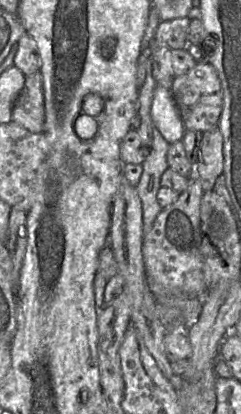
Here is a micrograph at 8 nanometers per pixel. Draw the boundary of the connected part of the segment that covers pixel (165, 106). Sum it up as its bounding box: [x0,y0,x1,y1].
[151,85,185,144]

